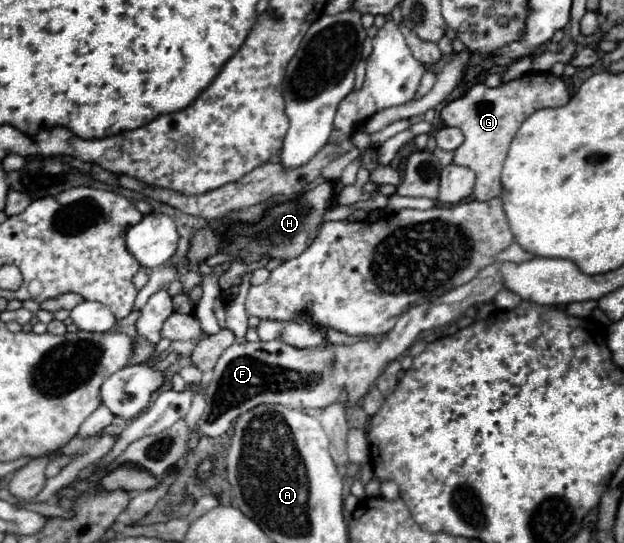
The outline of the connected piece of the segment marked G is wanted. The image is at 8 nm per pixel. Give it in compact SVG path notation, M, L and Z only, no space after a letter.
M528 73L522 79L516 79L512 83L494 89L478 81L470 85L462 97L442 107L440 111L442 123L448 127L458 127L464 133L464 143L454 151L454 163L470 167L476 173L476 185L474 185L476 201L488 201L502 195L502 183L500 183L502 165L510 141L516 135L518 127L526 121L526 117L544 107L562 107L568 101L570 93L560 77L552 73Z

